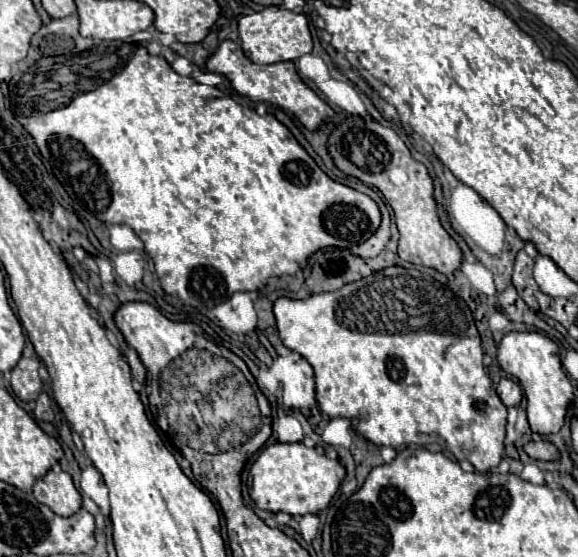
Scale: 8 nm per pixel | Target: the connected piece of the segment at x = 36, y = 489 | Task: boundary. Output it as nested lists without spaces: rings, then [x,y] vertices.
[[[51,469],[45,477],[37,479],[33,485],[33,495],[61,517],[71,517],[77,513],[83,501],[81,493],[73,485],[71,475],[61,469]]]

